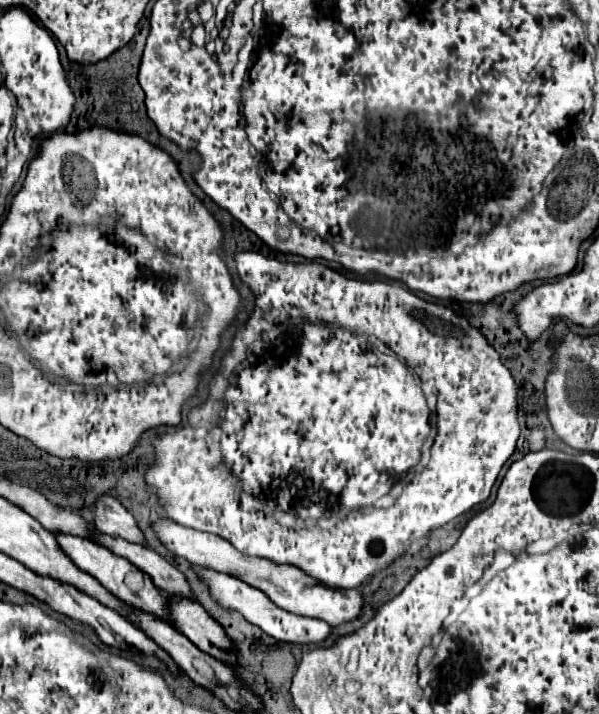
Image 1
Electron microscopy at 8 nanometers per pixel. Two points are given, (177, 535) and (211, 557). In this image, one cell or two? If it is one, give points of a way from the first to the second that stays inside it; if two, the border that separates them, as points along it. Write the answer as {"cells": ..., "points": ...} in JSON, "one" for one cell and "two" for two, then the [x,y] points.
{"cells":"one","points":[[210,555]]}

